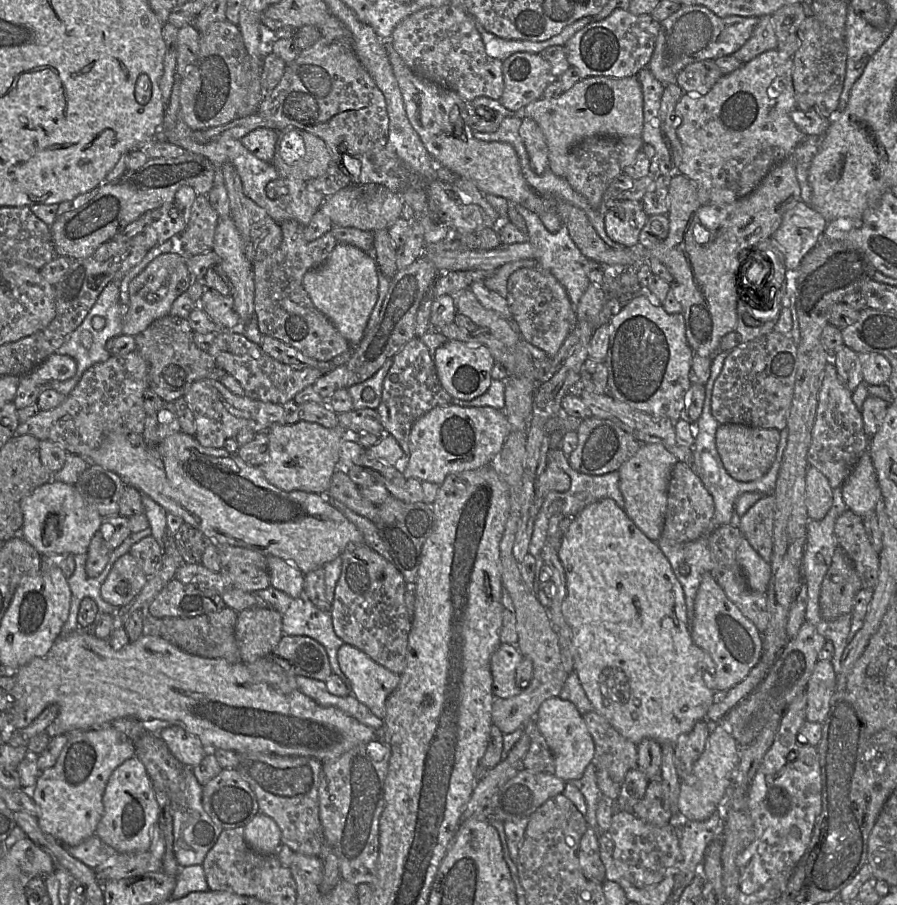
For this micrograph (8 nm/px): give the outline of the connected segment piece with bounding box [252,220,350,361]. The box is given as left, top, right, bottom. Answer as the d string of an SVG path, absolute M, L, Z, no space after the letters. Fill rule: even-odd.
M295 220L280 224L282 242L278 249L261 261L252 263L254 279L254 318L262 335L276 338L299 350L305 356L319 361L331 361L350 348L350 343L339 333L334 324L311 301L303 286L303 277L309 270L323 264L334 250L337 240L329 231L320 238L308 242L304 237L306 227Z

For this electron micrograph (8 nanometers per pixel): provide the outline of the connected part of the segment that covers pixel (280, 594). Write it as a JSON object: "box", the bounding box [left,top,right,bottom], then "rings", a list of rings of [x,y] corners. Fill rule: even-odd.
{"box":[253,586,352,692],"rings":[[[269,586],[253,594],[255,594],[261,602],[281,614],[283,634],[289,636],[308,636],[322,644],[327,652],[333,672],[342,679],[349,692],[352,691],[351,682],[345,676],[339,665],[337,654],[339,648],[344,644],[344,641],[338,637],[334,631],[331,612],[324,612],[317,608],[312,601],[309,600],[304,591],[298,598],[292,598],[283,591]]]}

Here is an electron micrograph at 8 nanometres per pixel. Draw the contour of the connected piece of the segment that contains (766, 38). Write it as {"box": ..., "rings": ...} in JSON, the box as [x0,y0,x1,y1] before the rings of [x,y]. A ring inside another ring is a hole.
{"box":[732,15,777,64],"rings":[[[764,15],[759,18],[748,41],[732,56],[745,64],[766,51],[777,49],[777,45],[772,15]]]}

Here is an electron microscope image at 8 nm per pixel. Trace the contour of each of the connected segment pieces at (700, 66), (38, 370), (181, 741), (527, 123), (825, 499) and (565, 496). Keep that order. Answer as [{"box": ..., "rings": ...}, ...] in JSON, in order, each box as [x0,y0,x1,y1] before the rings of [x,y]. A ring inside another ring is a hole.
[{"box":[677,60,723,95],"rings":[[[703,60],[691,63],[677,75],[677,84],[689,95],[706,95],[723,76],[715,60]]]},{"box":[22,353,77,386],"rings":[[[54,353],[22,377],[29,377],[38,385],[48,386],[74,377],[76,370],[77,364],[72,357]]]},{"box":[159,726,207,766],"rings":[[[180,726],[163,728],[159,736],[165,741],[175,758],[184,766],[197,766],[207,754],[200,739]]]},{"box":[519,117,549,175],"rings":[[[523,117],[519,135],[527,150],[531,169],[538,175],[543,174],[549,168],[549,159],[542,129],[533,119]]]},{"box":[805,466,833,519],"rings":[[[808,466],[805,504],[809,519],[823,519],[831,508],[832,502],[833,489],[828,479],[816,468]]]},{"box":[529,448,625,591],"rings":[[[561,448],[549,449],[548,458],[554,460],[557,465],[569,476],[570,487],[564,492],[551,491],[549,492],[537,514],[534,529],[529,545],[529,553],[535,558],[535,591],[536,586],[540,586],[538,583],[540,569],[544,566],[543,559],[541,557],[542,548],[547,540],[547,532],[549,521],[554,515],[562,515],[568,518],[574,518],[588,505],[600,501],[605,498],[613,499],[617,505],[625,510],[625,501],[619,488],[620,474],[619,471],[613,471],[603,475],[588,475],[580,473],[574,470],[568,460],[568,457],[564,454]]]}]

